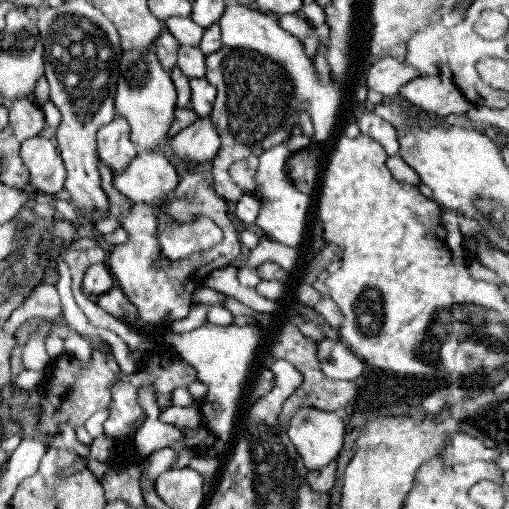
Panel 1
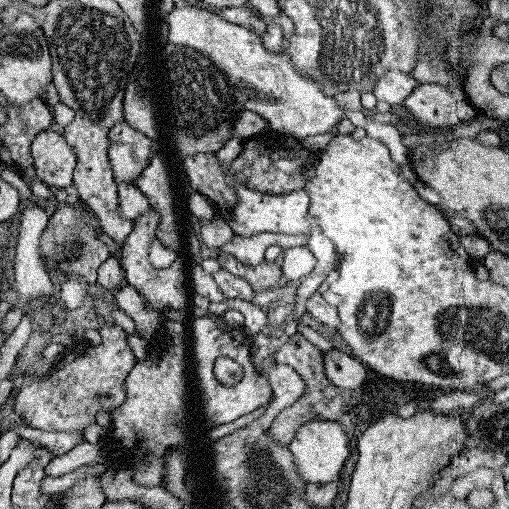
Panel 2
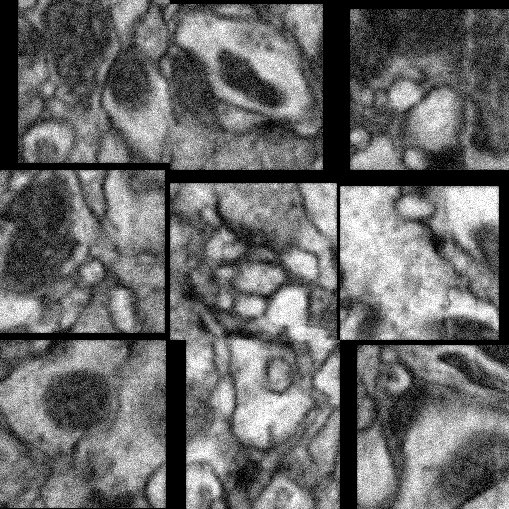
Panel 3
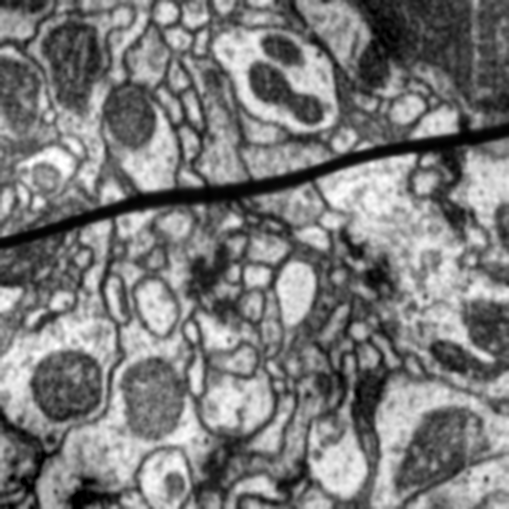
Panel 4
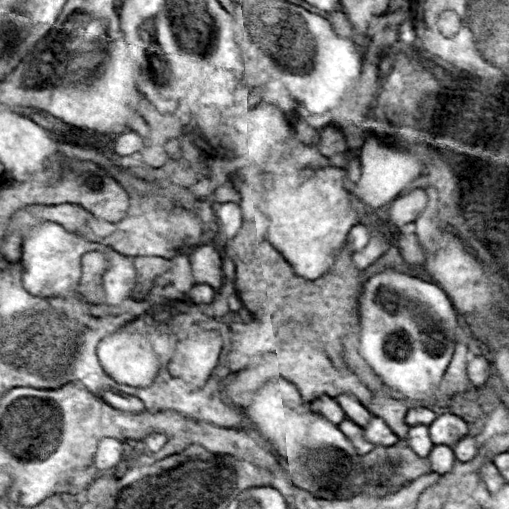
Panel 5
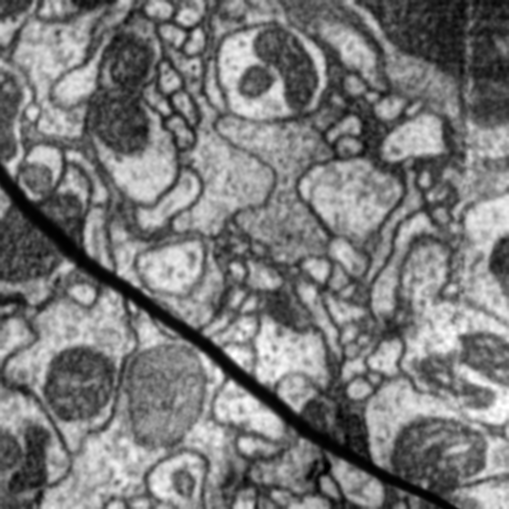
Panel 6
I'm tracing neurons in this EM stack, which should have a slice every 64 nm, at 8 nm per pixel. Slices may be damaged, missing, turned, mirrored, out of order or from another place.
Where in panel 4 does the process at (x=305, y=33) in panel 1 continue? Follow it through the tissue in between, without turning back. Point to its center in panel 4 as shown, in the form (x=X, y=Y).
(x=249, y=17)

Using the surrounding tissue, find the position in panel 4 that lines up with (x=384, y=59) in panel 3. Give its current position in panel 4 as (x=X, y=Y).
(x=390, y=70)

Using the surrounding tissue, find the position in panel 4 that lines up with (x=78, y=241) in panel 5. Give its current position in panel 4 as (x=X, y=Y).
(x=261, y=384)

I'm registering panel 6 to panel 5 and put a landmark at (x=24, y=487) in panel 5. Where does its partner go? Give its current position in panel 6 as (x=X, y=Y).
(x=19, y=375)

